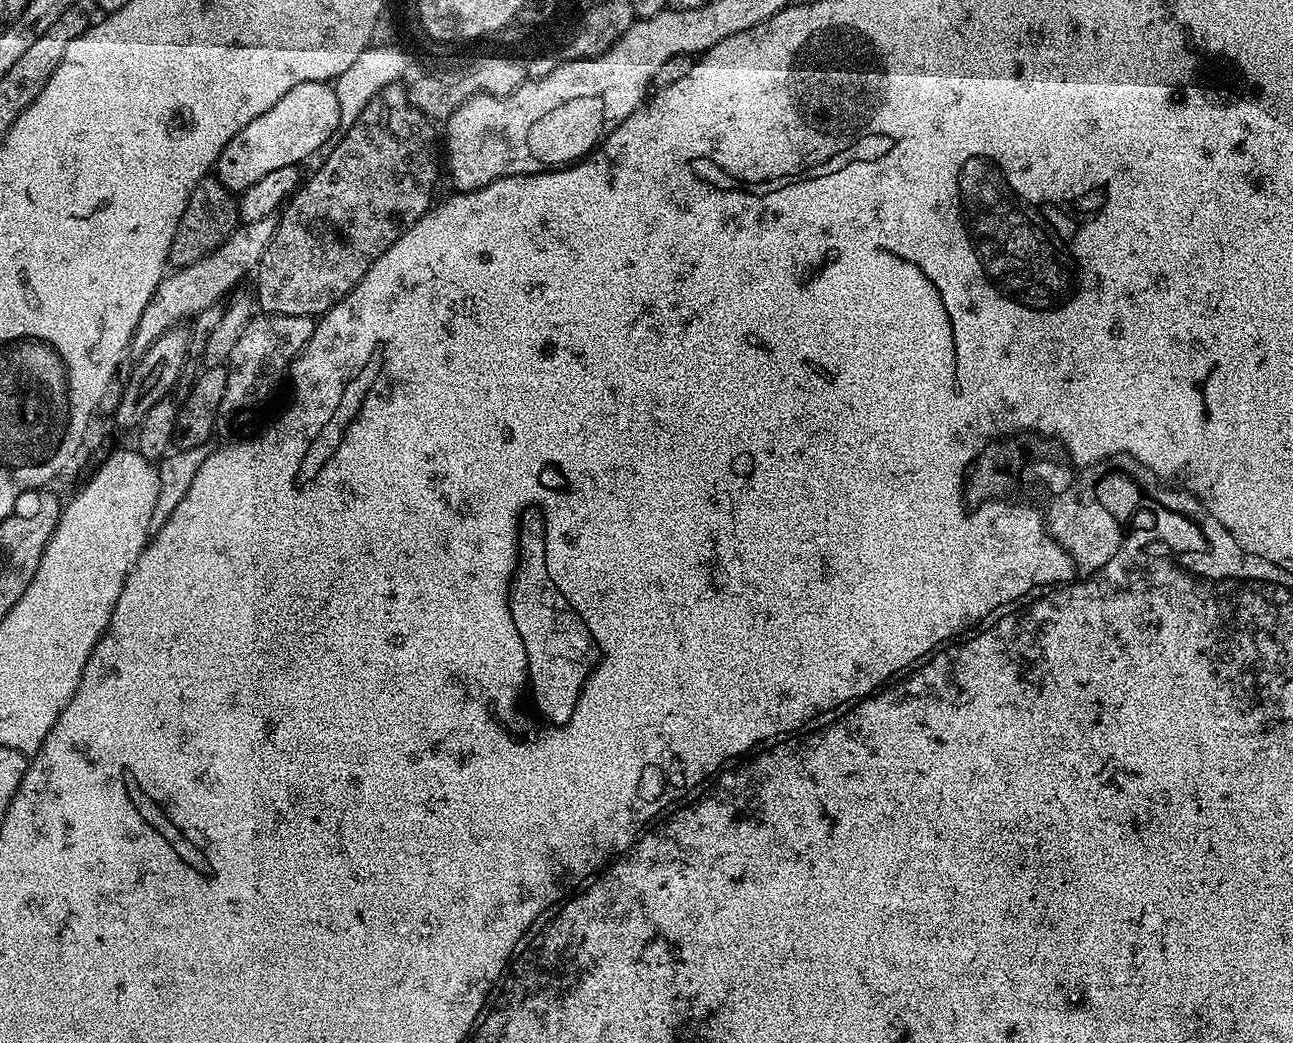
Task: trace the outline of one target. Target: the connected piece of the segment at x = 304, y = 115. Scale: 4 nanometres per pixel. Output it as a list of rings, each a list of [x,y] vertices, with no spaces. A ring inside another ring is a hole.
[[[302,82],[300,86],[294,86],[294,90],[282,94],[266,114],[258,114],[258,118],[242,126],[242,130],[226,142],[222,154],[216,159],[214,175],[229,192],[242,193],[254,186],[258,178],[270,174],[270,170],[282,170],[282,166],[291,164],[303,165],[303,160],[314,155],[324,143],[327,145],[337,135],[338,129],[338,99],[333,85],[328,82]]]

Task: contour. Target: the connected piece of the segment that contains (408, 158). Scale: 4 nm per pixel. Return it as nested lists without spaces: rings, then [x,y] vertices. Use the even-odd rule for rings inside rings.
[[[395,83],[386,86],[372,101],[366,106],[364,112],[350,128],[339,137],[340,144],[331,145],[332,153],[320,164],[320,169],[312,177],[305,179],[300,187],[292,193],[290,199],[283,205],[279,213],[276,229],[270,238],[270,246],[266,246],[266,254],[262,254],[260,264],[254,273],[256,279],[256,292],[254,291],[254,300],[261,313],[270,316],[311,316],[319,318],[324,313],[331,310],[370,270],[370,266],[375,260],[383,254],[386,249],[393,244],[398,237],[405,232],[409,226],[418,218],[422,218],[428,213],[429,208],[434,203],[432,197],[432,187],[436,184],[440,172],[442,176],[442,156],[436,153],[436,132],[431,128],[429,117],[422,115],[408,101],[408,90],[403,83]]]

